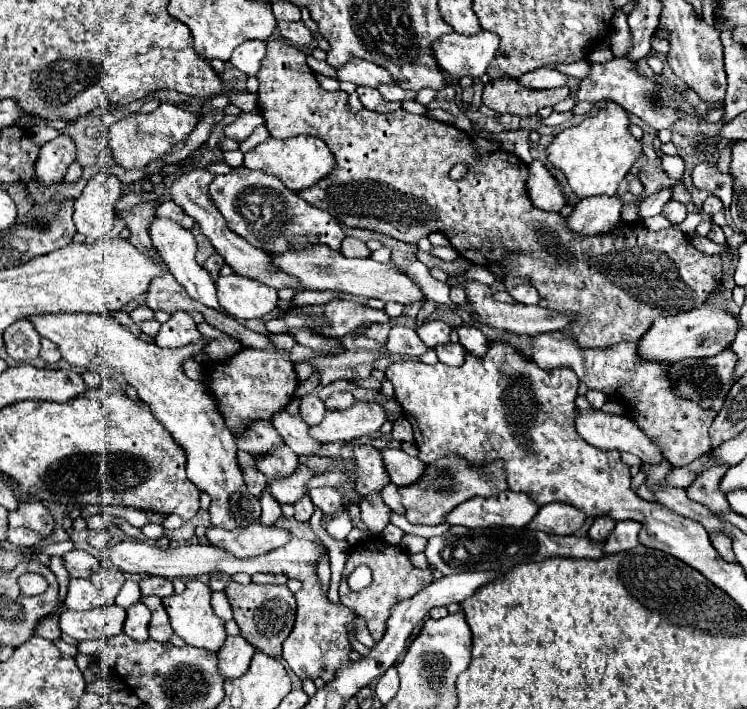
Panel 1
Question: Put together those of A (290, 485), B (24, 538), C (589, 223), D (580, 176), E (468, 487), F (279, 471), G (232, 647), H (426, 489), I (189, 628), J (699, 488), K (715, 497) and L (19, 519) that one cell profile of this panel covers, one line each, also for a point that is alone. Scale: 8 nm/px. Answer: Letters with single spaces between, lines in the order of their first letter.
A
B
C
D
E H
F
G
I
J K
L

